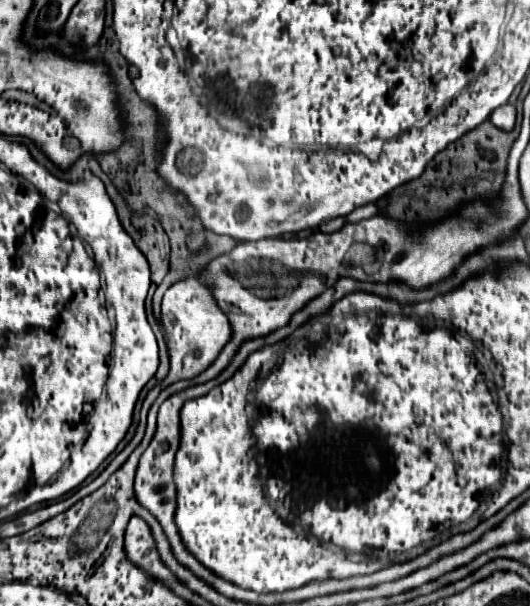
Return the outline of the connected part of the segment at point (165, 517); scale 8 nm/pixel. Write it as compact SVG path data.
M259 337L259 339L253 339L253 341L247 341L241 345L235 361L231 363L231 367L227 367L217 379L213 381L207 381L203 385L197 385L197 387L189 387L185 391L179 391L175 395L171 395L159 409L159 417L157 417L157 431L155 431L155 437L153 441L149 443L147 451L143 453L141 461L139 461L139 467L137 467L137 477L135 477L135 495L137 495L137 501L147 507L157 519L159 523L163 525L167 537L169 537L169 543L173 547L173 553L175 557L185 565L189 567L197 577L205 577L205 573L209 573L209 569L205 569L205 565L201 565L197 559L193 559L193 555L185 549L185 545L181 545L181 535L177 533L177 525L173 525L173 513L177 509L177 489L173 489L173 453L177 453L177 445L179 445L179 439L181 439L181 421L179 421L179 411L181 411L181 405L189 399L197 399L205 393L209 393L209 389L217 387L221 381L227 381L243 363L245 359L249 357L249 353L255 353L257 349L263 349L265 343L263 343L265 337Z

